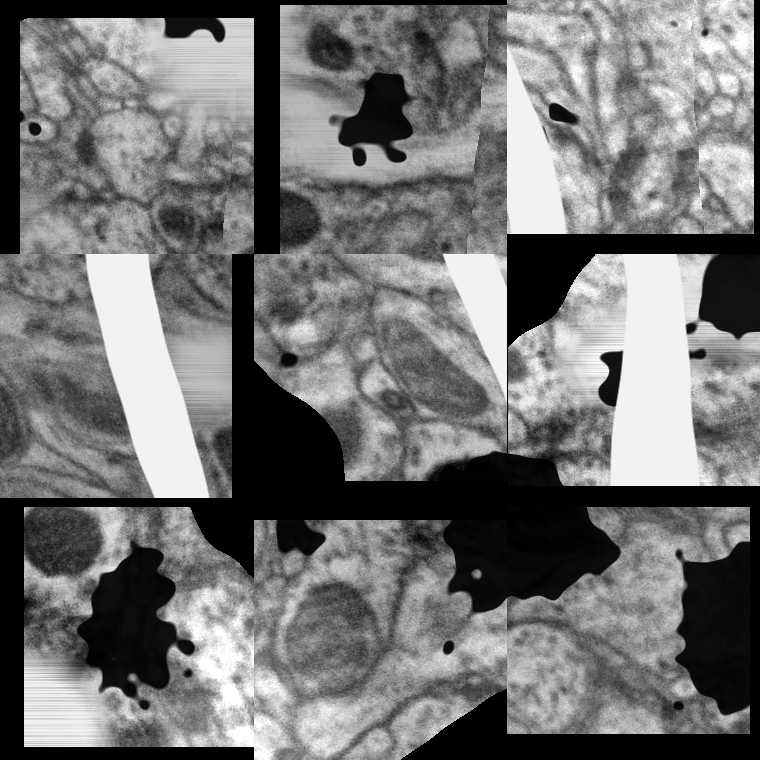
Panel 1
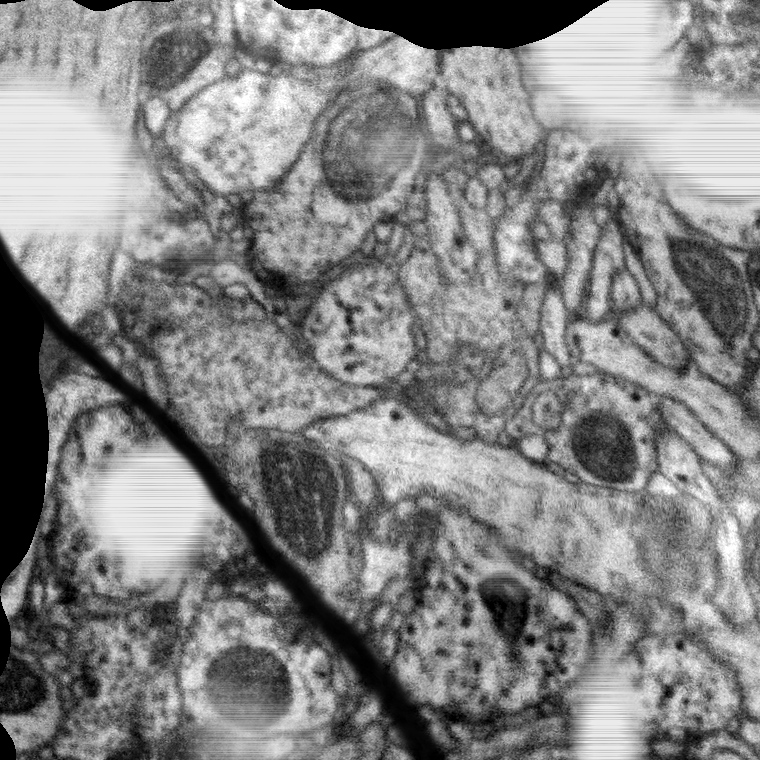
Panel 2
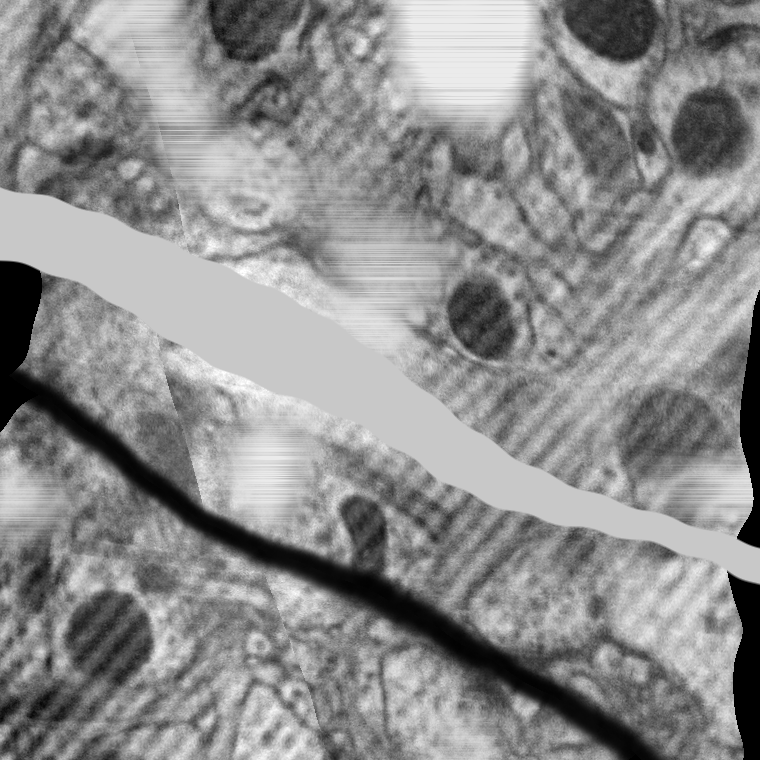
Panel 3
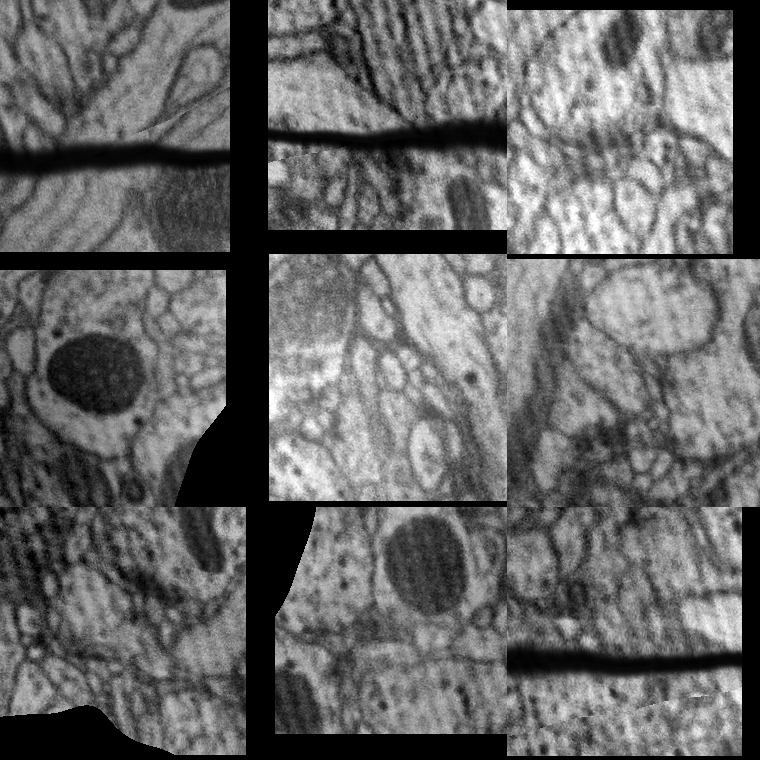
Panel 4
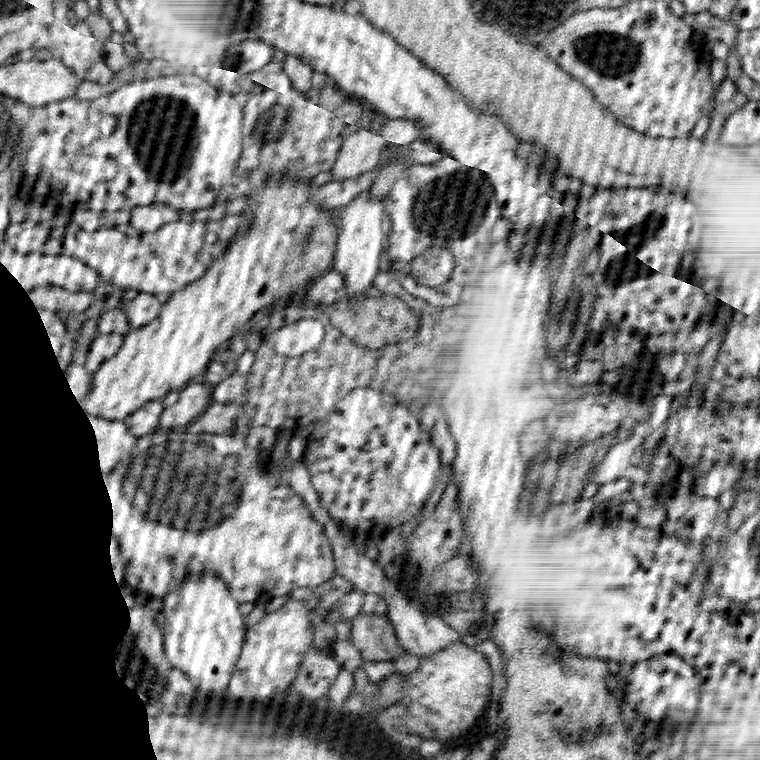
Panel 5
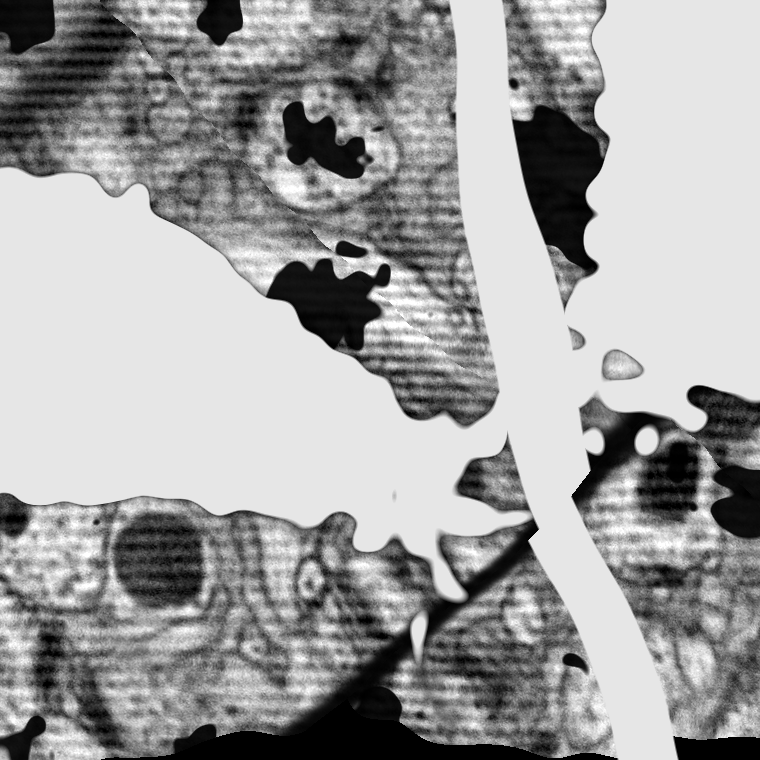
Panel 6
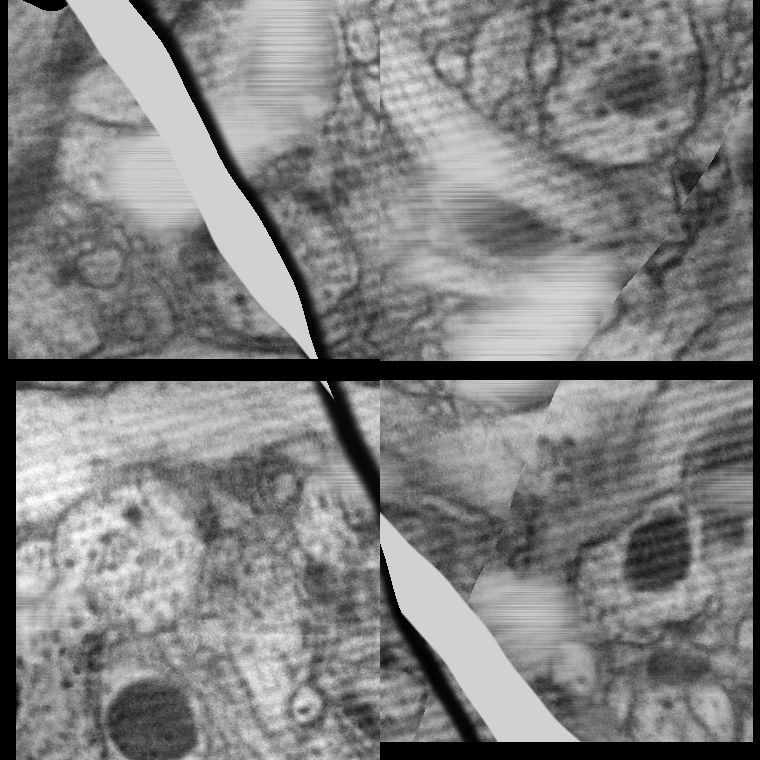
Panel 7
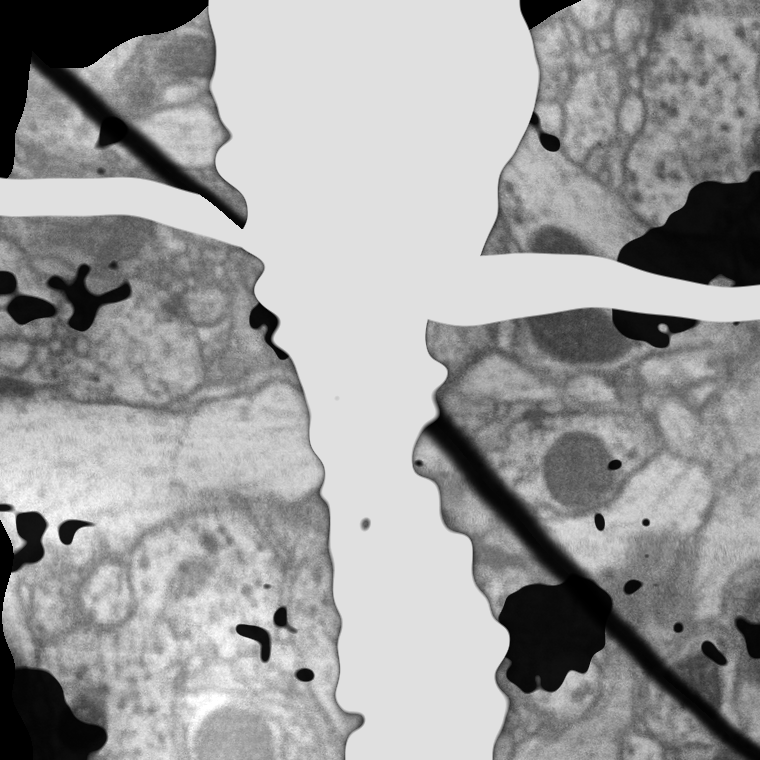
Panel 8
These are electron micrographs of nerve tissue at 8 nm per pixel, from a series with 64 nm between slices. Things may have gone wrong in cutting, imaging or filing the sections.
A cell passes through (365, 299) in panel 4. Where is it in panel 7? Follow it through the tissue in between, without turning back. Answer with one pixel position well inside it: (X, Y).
(374, 90)

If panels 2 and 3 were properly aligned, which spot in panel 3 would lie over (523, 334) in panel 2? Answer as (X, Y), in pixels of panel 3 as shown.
(410, 190)

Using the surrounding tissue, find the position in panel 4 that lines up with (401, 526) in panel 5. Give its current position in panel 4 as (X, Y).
(691, 520)

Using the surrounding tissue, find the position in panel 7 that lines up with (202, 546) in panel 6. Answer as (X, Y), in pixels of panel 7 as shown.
(190, 701)

